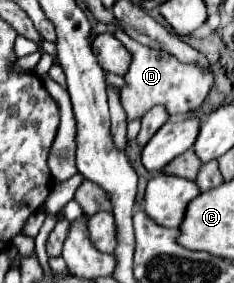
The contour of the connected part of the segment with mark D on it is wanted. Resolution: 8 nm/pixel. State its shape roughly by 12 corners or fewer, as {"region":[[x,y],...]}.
{"region":[[119,40],[131,54],[119,90],[127,122],[157,104],[189,114],[213,88],[211,66]]}

